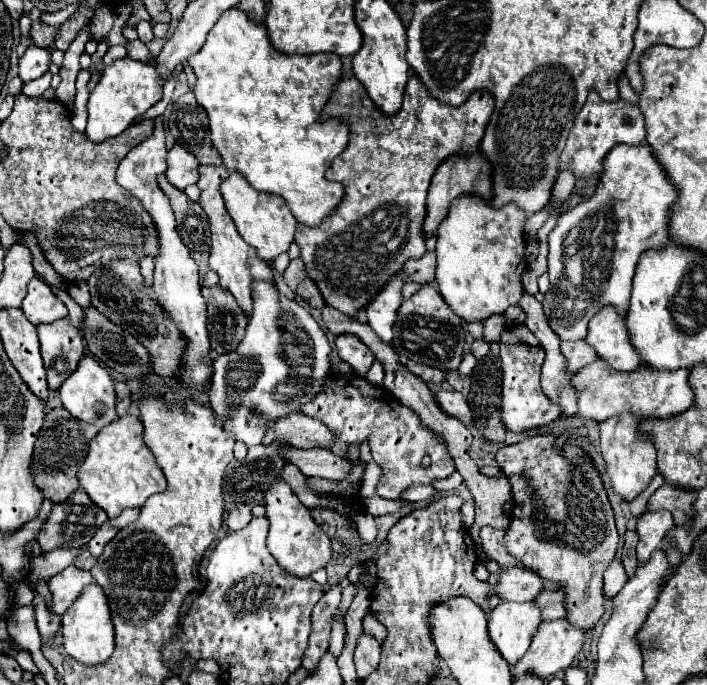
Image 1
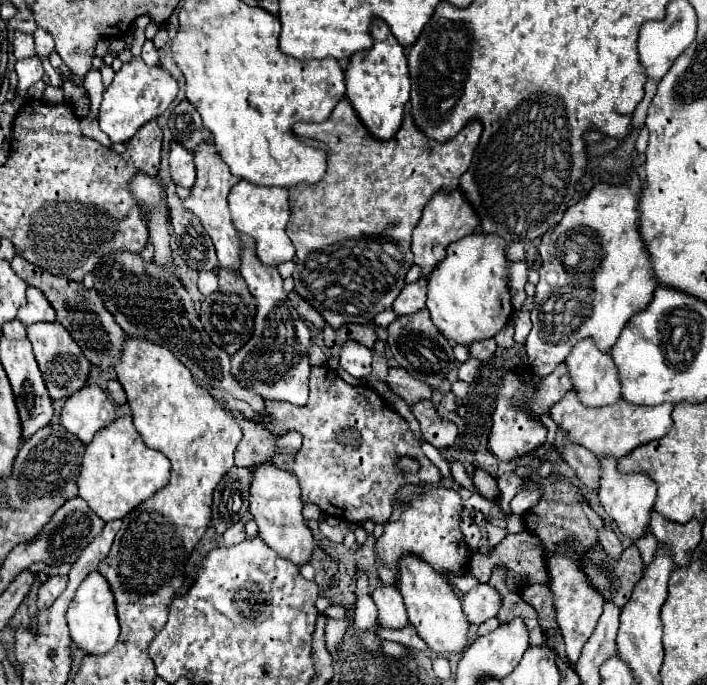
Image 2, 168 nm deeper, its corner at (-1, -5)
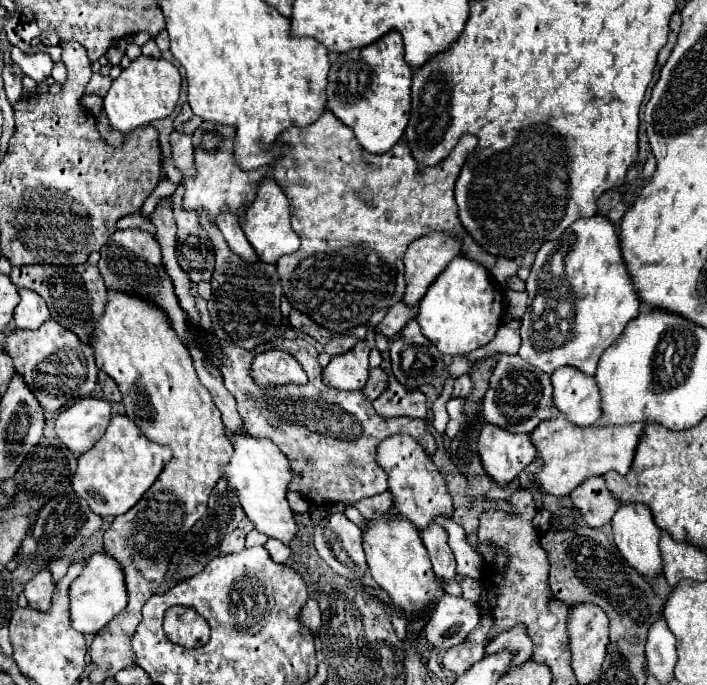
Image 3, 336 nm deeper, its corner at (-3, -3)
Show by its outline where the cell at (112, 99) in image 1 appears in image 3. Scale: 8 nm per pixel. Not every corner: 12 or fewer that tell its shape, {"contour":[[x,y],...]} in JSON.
{"contour":[[140,55],[104,97],[122,133],[168,117],[182,77]]}

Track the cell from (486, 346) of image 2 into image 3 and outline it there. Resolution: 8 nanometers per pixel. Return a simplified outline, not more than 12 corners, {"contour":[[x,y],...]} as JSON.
{"contour":[[454,357],[448,375],[456,379],[470,373],[466,357]]}

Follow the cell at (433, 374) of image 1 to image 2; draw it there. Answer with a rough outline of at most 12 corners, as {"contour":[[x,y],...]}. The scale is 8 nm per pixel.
{"contour":[[392,367],[386,383],[410,405],[430,399],[432,389],[406,369]]}

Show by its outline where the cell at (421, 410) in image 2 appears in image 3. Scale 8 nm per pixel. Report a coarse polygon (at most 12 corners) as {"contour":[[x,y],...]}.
{"contour":[[384,357],[388,389],[374,401],[380,417],[426,417],[426,397],[404,389]]}

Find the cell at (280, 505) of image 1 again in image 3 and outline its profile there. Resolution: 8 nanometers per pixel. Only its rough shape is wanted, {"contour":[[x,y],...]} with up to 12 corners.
{"contour":[[226,429],[222,467],[260,533],[290,543],[288,459],[266,437]]}

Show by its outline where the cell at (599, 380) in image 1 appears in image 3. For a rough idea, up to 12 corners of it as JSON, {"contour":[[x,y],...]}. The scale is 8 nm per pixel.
{"contour":[[558,415],[530,441],[534,489],[570,495],[626,475],[644,425],[576,429]]}

